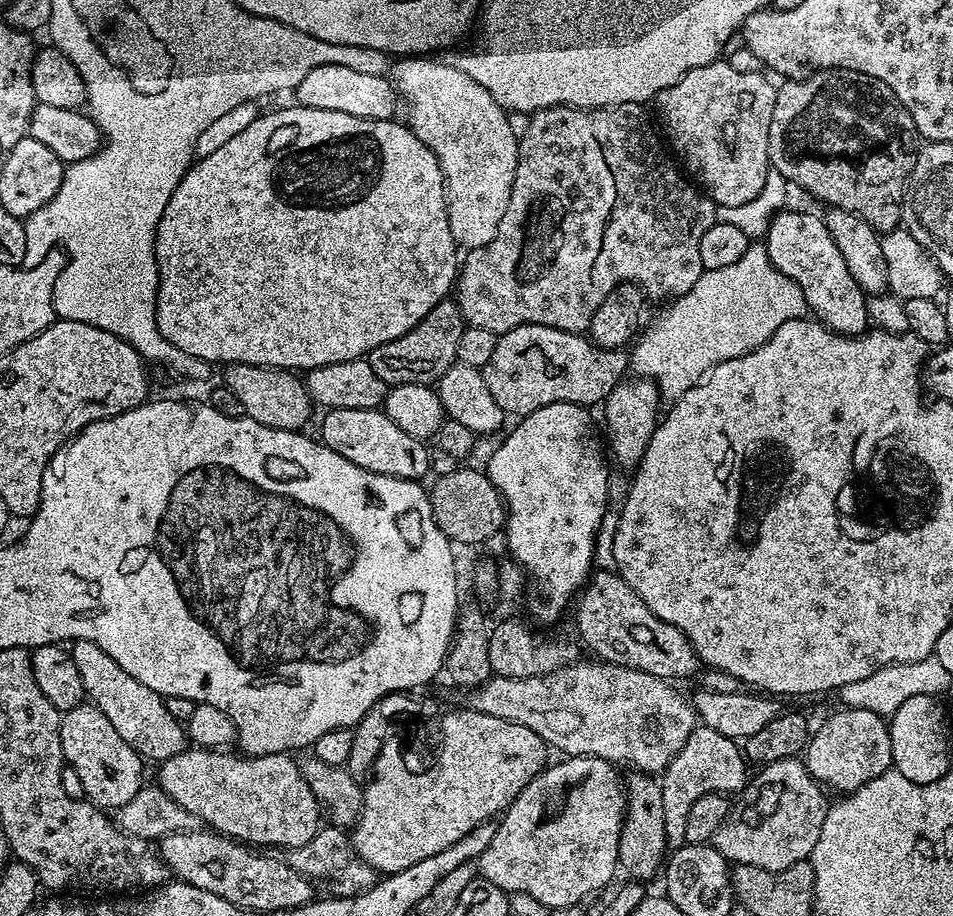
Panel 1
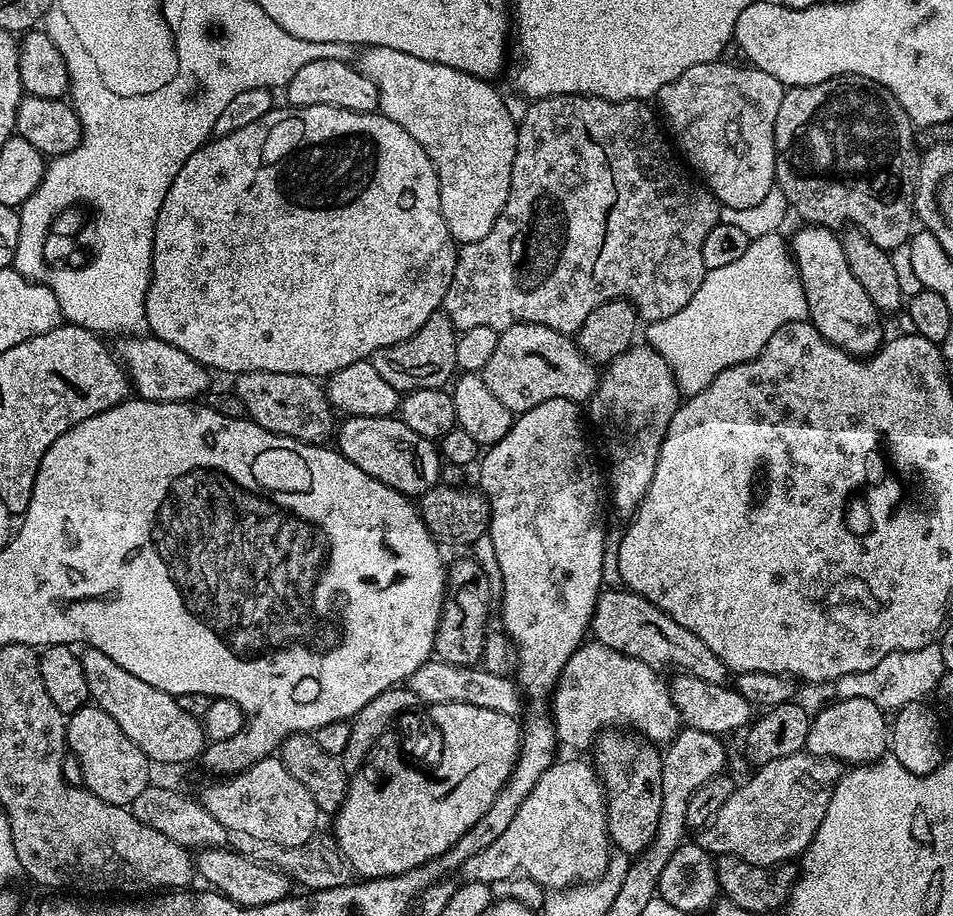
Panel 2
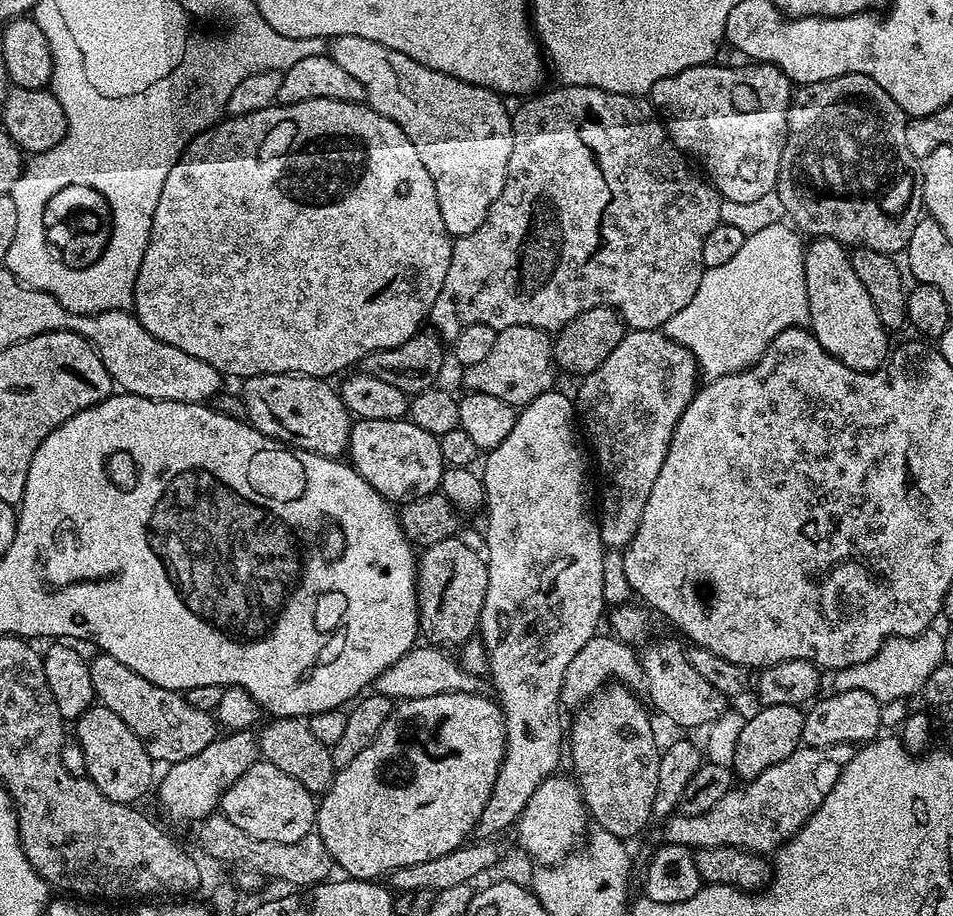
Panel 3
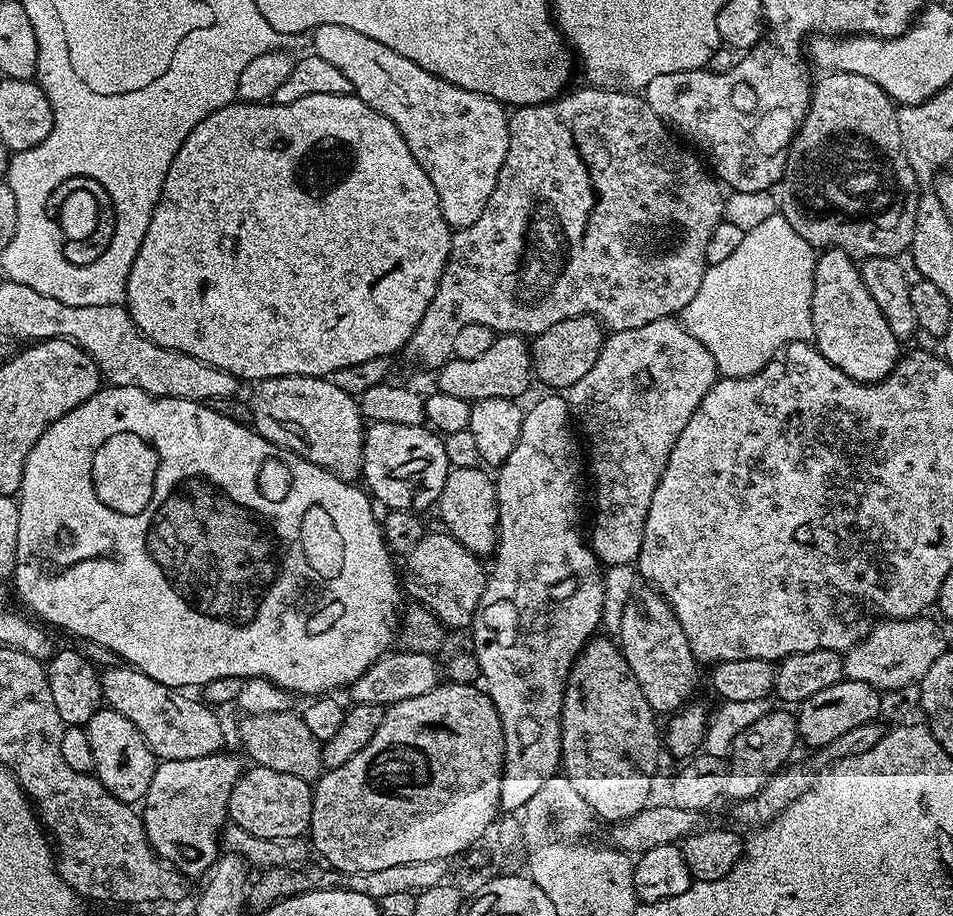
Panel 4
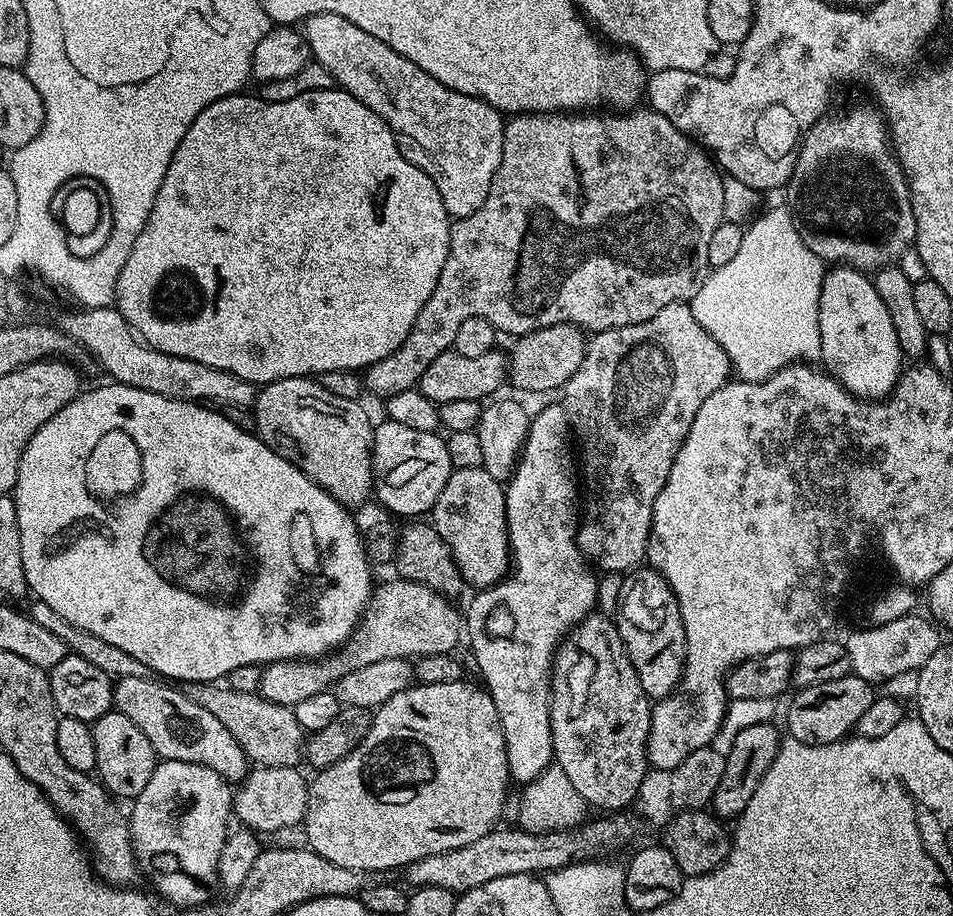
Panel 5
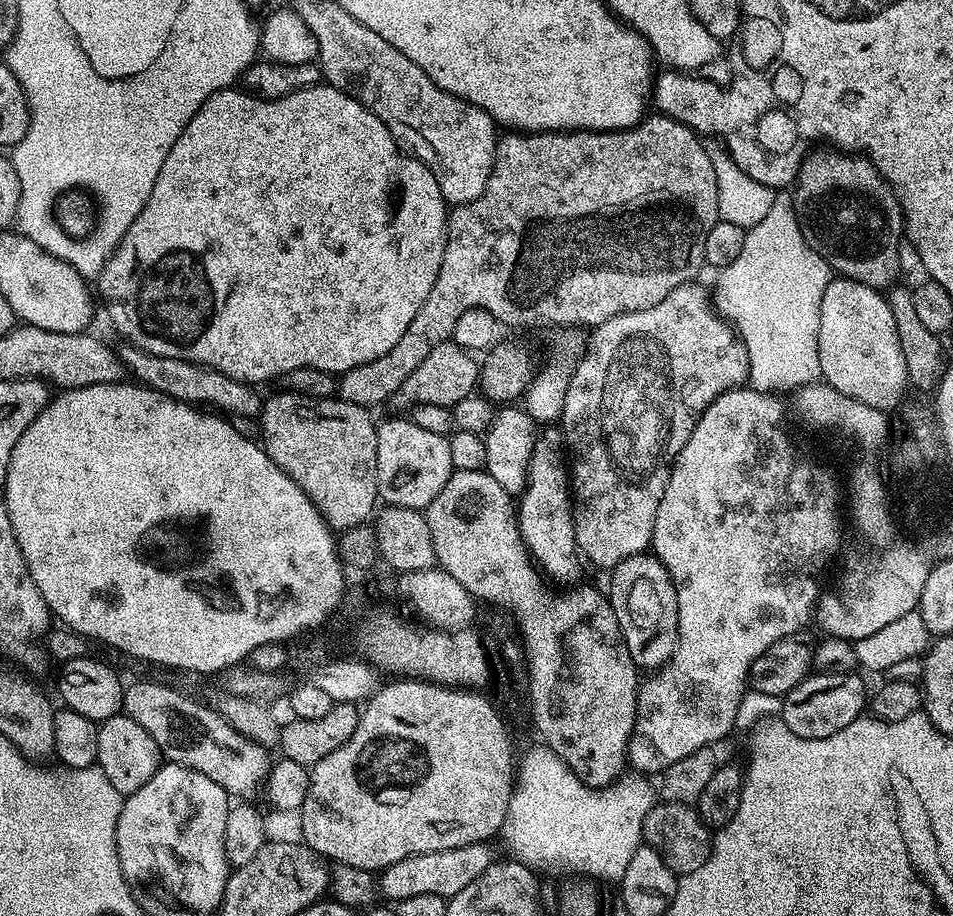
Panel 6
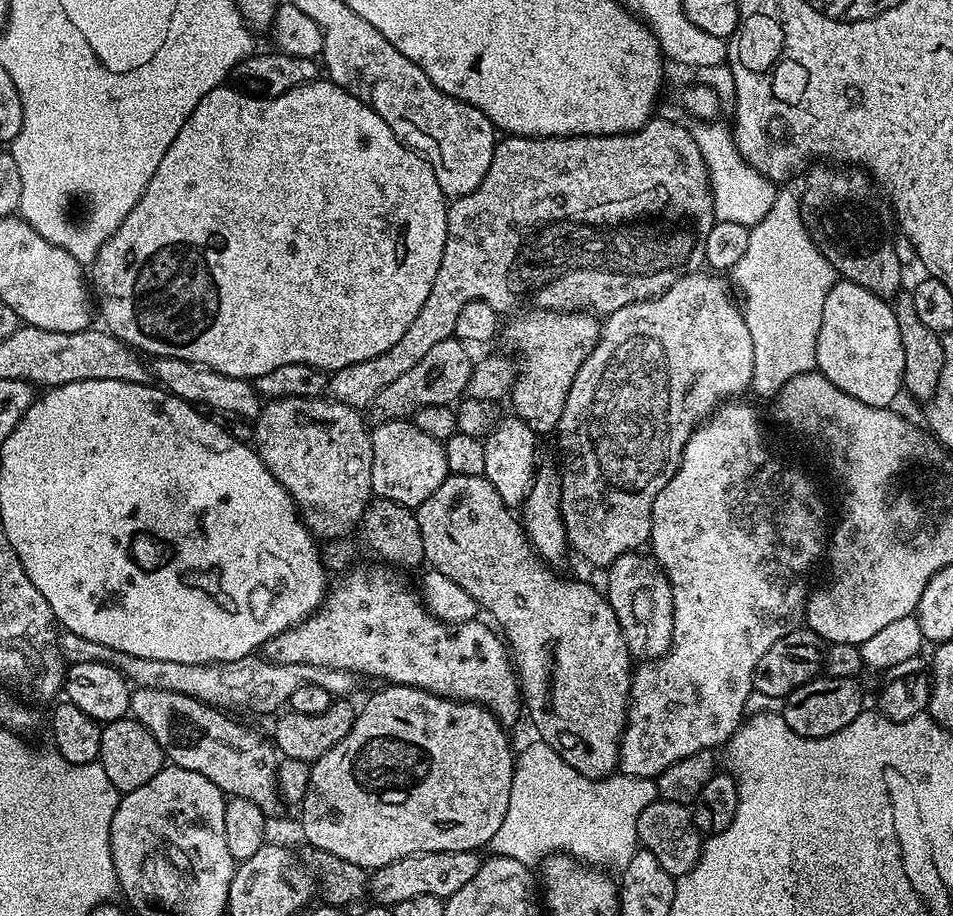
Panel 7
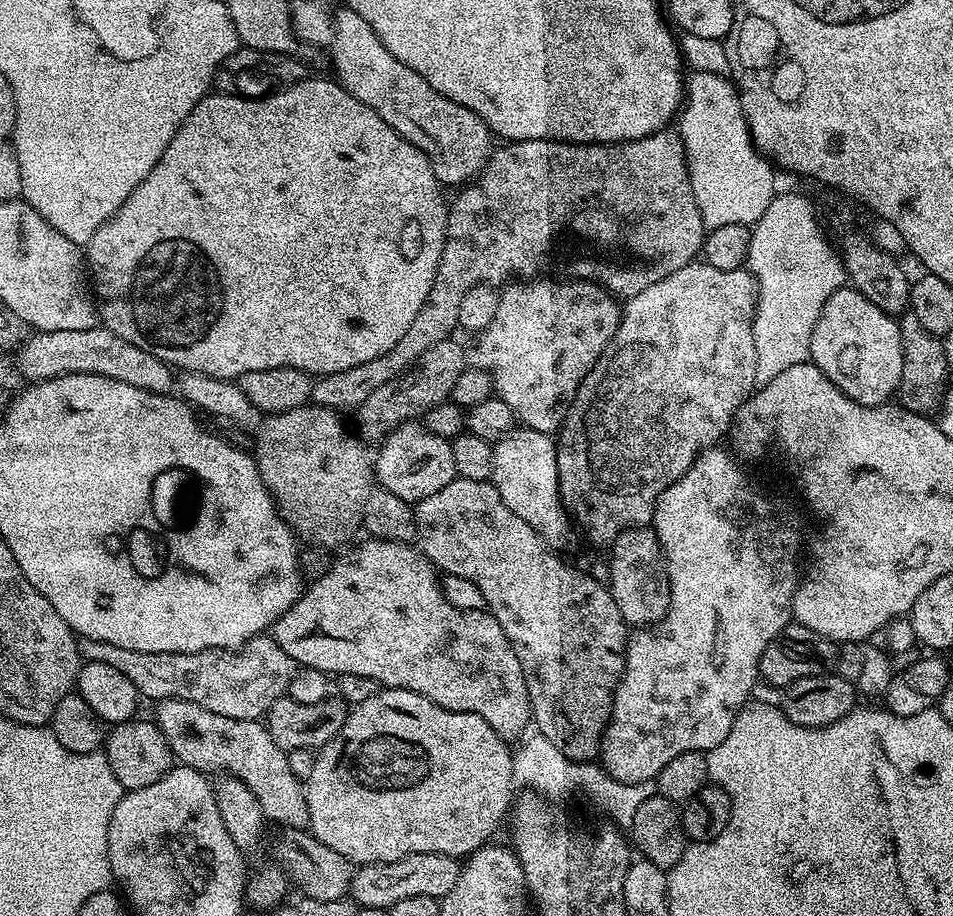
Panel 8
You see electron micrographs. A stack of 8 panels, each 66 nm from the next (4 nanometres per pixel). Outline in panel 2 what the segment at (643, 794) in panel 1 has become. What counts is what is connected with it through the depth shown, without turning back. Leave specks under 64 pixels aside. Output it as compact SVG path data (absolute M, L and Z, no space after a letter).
M605 730L594 741L594 767L600 774L608 801L608 838L617 853L635 858L645 852L658 830L658 814L662 814L662 756L657 745L631 730Z

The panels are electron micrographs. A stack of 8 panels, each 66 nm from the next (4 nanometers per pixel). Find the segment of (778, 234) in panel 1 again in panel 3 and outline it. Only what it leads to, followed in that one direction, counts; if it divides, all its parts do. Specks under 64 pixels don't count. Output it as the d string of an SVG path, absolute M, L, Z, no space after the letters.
M830 238L813 239L804 250L804 281L808 295L808 324L821 346L838 358L838 362L859 372L872 372L879 368L890 355L890 332L878 318L878 310L874 310L874 302L870 302L870 294L866 294L866 286L862 286L862 282L858 282L858 274L854 274L849 249Z

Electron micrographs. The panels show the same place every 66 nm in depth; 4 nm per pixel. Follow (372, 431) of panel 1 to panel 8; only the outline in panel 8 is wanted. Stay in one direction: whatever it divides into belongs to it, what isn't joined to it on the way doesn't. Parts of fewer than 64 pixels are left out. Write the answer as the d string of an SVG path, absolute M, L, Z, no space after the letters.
M409 422L403 424L401 428L395 428L389 436L384 437L379 448L380 453L375 453L374 456L375 479L378 481L379 487L392 491L398 498L409 502L430 498L430 494L435 494L438 490L442 490L442 486L457 479L451 443L438 438L438 434L434 434L430 429L424 427L423 423Z

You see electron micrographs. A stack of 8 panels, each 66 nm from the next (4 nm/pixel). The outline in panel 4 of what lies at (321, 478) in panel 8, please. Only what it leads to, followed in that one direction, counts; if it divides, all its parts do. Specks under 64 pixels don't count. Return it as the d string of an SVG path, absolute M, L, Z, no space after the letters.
M275 376L259 381L253 388L256 389L252 392L252 398L250 397L251 427L255 428L262 438L287 452L314 462L320 468L332 472L339 480L352 482L363 473L366 421L360 415L357 397L346 394L346 390L338 390L338 386L334 386L331 379L322 376Z

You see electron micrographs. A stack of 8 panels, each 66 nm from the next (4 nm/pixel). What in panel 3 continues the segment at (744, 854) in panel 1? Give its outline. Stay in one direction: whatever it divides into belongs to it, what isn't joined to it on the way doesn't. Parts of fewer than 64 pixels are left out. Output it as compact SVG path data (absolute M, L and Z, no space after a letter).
M831 744L829 748L798 747L790 758L762 770L750 786L733 786L705 812L693 816L672 816L668 820L669 844L685 844L693 850L730 846L753 854L772 854L803 826L814 808L808 805L808 792L823 798L832 789L833 777L849 764L854 755L852 744Z

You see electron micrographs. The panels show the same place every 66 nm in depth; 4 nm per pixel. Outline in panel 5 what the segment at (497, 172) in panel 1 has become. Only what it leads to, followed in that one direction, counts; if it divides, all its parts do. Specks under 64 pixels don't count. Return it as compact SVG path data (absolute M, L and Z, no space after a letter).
M323 12L314 14L303 21L302 31L308 41L308 50L315 63L326 66L330 70L333 81L343 91L349 92L362 106L374 110L386 126L396 135L400 153L414 166L418 166L438 186L438 194L442 194L442 202L446 206L449 217L459 218L474 214L486 202L490 194L490 186L494 174L502 158L504 145L505 117L497 108L492 108L485 100L477 96L458 94L458 90L450 90L438 82L426 70L422 70L410 58L402 58L398 50L386 46L374 34L366 34L362 26L354 26L346 18L338 14Z

